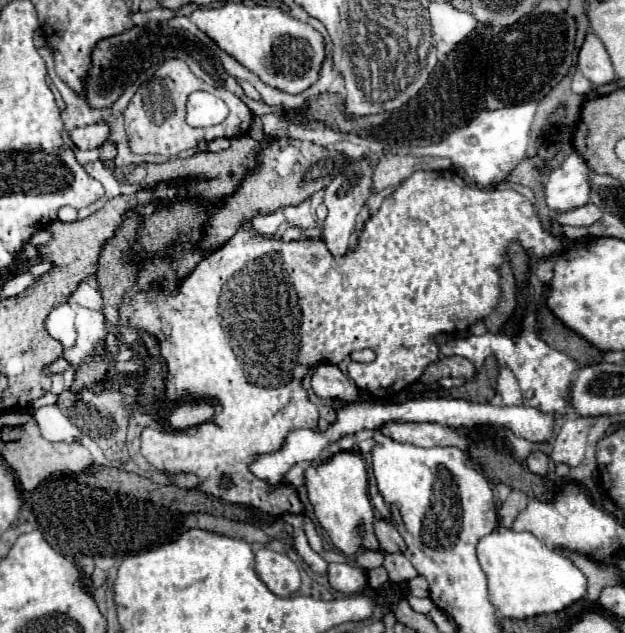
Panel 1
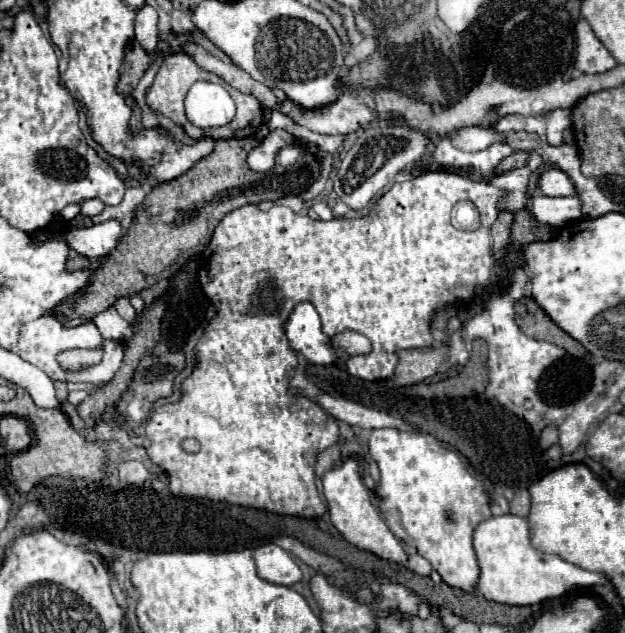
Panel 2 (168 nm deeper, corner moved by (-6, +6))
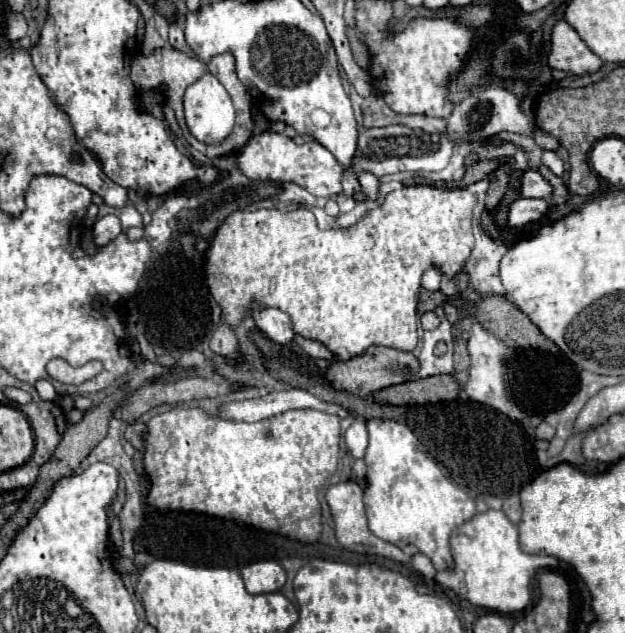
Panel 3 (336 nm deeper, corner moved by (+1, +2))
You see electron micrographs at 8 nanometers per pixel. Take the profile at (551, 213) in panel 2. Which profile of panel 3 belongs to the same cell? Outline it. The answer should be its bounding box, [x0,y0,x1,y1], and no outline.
[509,198,551,228]

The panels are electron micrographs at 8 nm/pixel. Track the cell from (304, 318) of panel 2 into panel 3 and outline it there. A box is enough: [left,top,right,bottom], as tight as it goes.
[251,304,293,348]

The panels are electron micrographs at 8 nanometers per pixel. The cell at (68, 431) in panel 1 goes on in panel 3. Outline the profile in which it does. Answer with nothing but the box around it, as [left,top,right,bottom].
[35,380,57,400]

